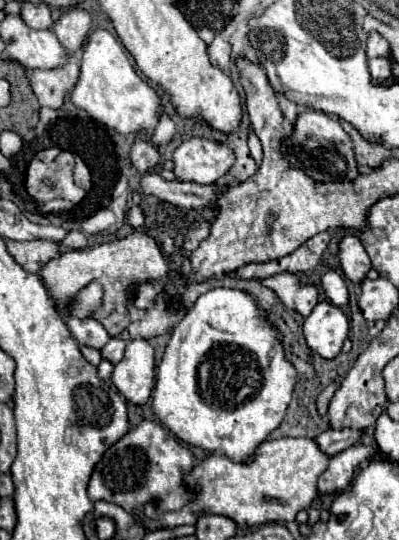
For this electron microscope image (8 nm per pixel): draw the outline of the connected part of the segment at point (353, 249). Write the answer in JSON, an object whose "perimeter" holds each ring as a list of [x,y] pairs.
{"perimeter":[[[352,235],[340,241],[340,261],[342,261],[342,271],[346,279],[352,281],[354,285],[360,285],[372,267],[366,249]]]}

